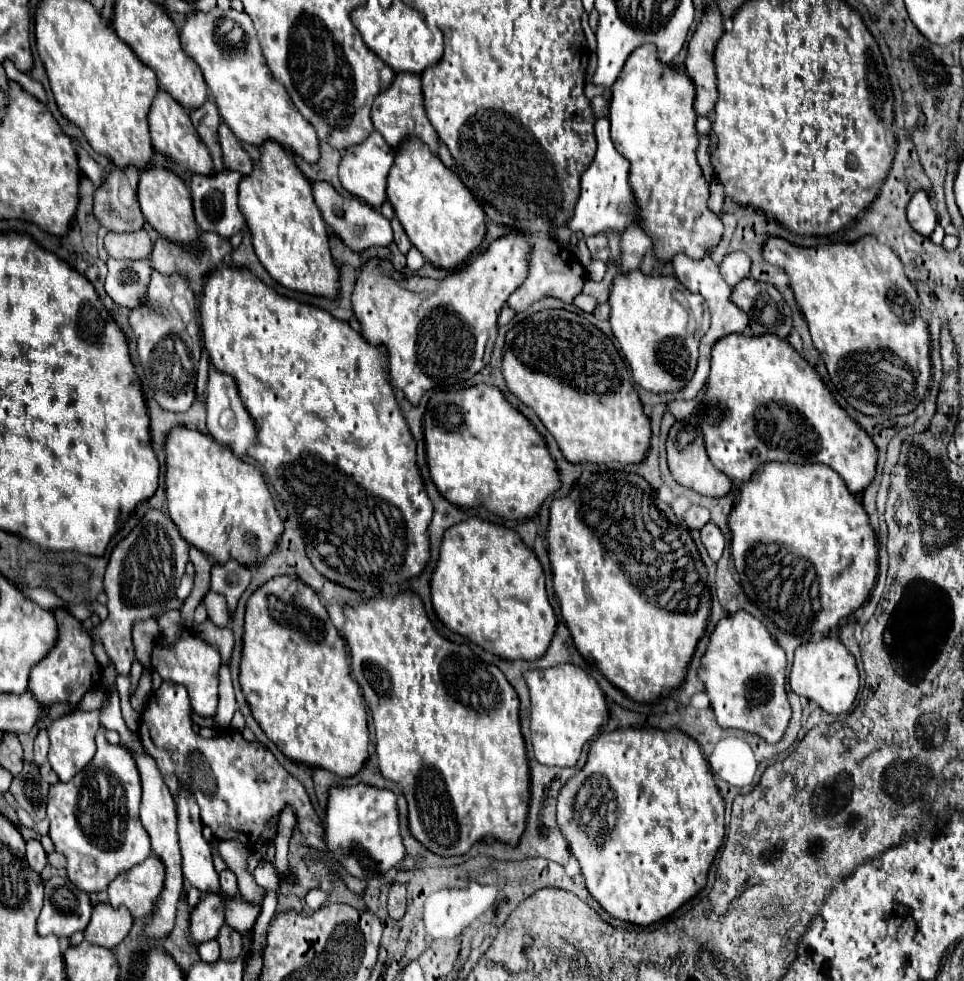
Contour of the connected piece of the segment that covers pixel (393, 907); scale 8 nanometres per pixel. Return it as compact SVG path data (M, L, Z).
M393 883L389 889L389 915L393 919L401 919L405 913L405 887L401 883Z

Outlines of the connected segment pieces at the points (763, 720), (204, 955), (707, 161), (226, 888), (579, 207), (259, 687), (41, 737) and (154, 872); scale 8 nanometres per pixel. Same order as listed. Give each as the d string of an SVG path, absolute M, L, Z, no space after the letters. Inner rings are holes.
M743 609L723 617L709 637L707 651L697 671L717 723L723 729L733 727L755 733L771 745L779 743L791 721L791 705L785 691L785 665L783 649L761 621Z
M213 939L213 941L207 941L207 943L201 943L199 945L199 955L203 961L215 961L219 959L219 943Z
M703 135L699 137L699 149L697 149L697 161L705 173L705 179L711 183L715 181L715 173L713 173L713 167L711 167L711 157L709 157L709 151L707 151L707 145L709 145L709 137Z
M225 869L219 873L219 883L221 883L221 889L225 895L235 895L237 893L237 879L235 879L235 873Z
M599 117L595 121L595 137L597 137L597 153L591 167L583 173L581 179L581 195L575 205L575 215L567 223L567 229L579 237L591 237L605 231L625 233L627 227L639 227L641 215L639 205L633 195L629 183L629 163L617 153L611 135L609 135L609 117Z
M297 575L273 577L249 597L239 683L253 717L283 755L297 763L327 769L339 777L355 775L365 765L369 755L367 709L363 705L359 685L353 683L345 655L345 641L329 621L319 595Z
M41 727L37 739L35 739L35 763L41 767L47 761L47 753L49 753L49 737L45 727Z
M151 855L139 867L117 875L109 885L109 903L113 907L125 905L135 919L147 917L153 913L157 899L165 887L165 863Z

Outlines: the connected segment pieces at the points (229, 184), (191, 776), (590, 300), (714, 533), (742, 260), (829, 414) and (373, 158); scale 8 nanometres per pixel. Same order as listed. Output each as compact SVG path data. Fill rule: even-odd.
M221 171L217 175L195 175L191 179L191 197L193 197L193 213L199 231L215 231L223 239L231 239L245 225L245 217L239 211L237 203L237 185L241 175L237 171Z
M169 681L161 683L161 687L155 691L153 699L149 701L147 709L141 715L139 737L141 737L141 743L147 749L147 753L151 753L157 759L161 773L175 777L197 799L199 809L201 809L201 819L213 831L213 835L217 839L235 839L235 841L241 841L245 847L253 847L259 841L259 837L265 829L265 823L273 815L279 815L285 805L293 805L297 811L297 819L299 819L297 825L305 837L303 843L311 847L313 859L325 859L327 861L327 853L323 851L323 841L321 841L321 835L323 835L321 819L315 813L303 785L285 771L285 767L273 757L273 753L269 749L265 749L259 741L255 741L255 743L247 741L235 729L219 733L213 739L205 739L199 733L195 733L193 721L191 721L189 697L181 685L175 685Z
M581 293L578 295L574 301L574 305L576 305L579 309L586 313L593 313L597 305L599 305L598 301L591 296L585 295Z
M707 523L703 529L701 529L701 541L709 553L709 557L713 561L717 561L725 549L725 539L719 531L719 527L715 523Z
M729 253L719 265L721 277L725 279L727 285L735 287L741 279L749 277L749 259L743 253Z
M731 333L719 339L713 345L711 373L699 393L695 415L699 417L711 463L737 483L747 481L755 467L765 461L825 463L845 479L851 493L863 493L863 487L875 477L877 451L871 437L835 403L819 373L789 345L789 341L775 335L747 337L743 333ZM755 449L759 459L753 459Z
M373 131L365 141L345 149L339 161L339 179L341 179L341 185L351 195L355 195L357 199L361 199L371 207L379 207L385 201L385 183L387 183L391 165L393 165L393 149L377 131Z

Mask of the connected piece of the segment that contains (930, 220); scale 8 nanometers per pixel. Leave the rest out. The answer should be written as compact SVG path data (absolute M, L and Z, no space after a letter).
M917 191L913 195L913 199L909 201L909 207L907 207L907 217L909 217L911 227L925 237L929 237L933 233L933 229L937 227L937 211L933 209L931 199L925 191Z

